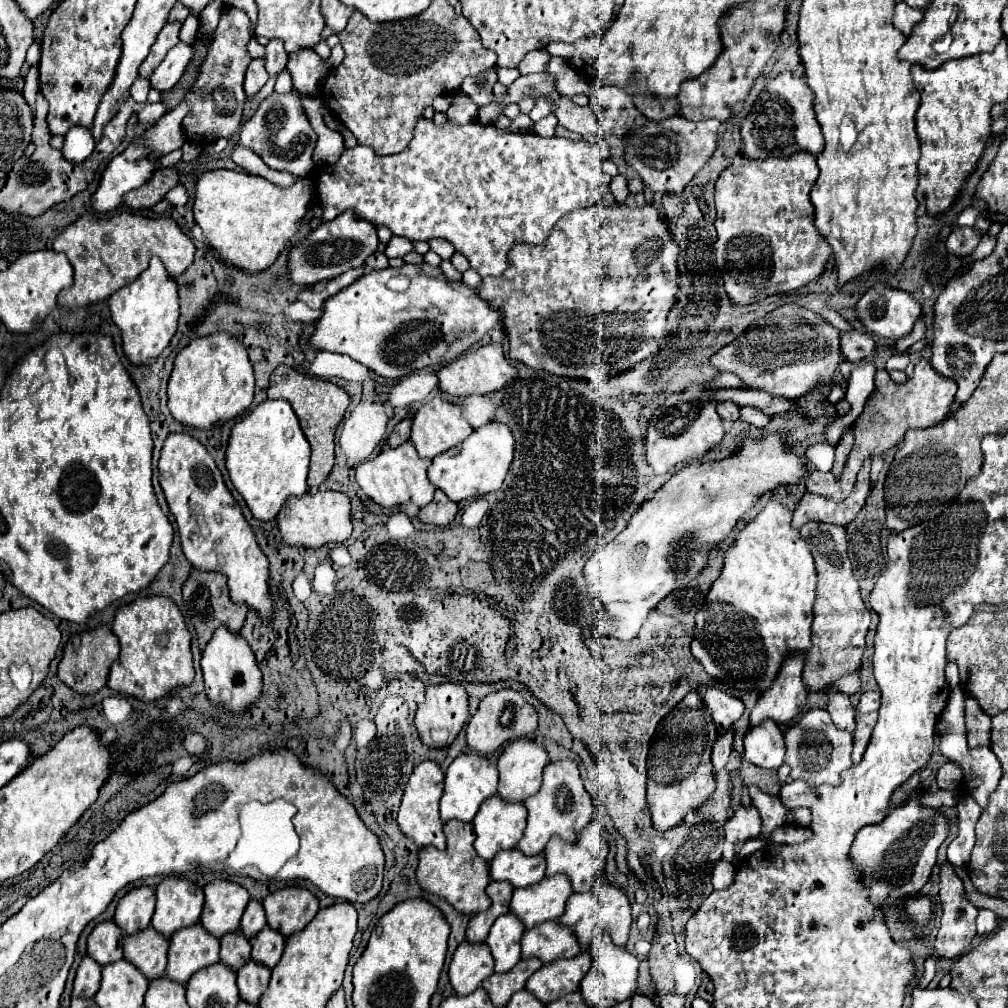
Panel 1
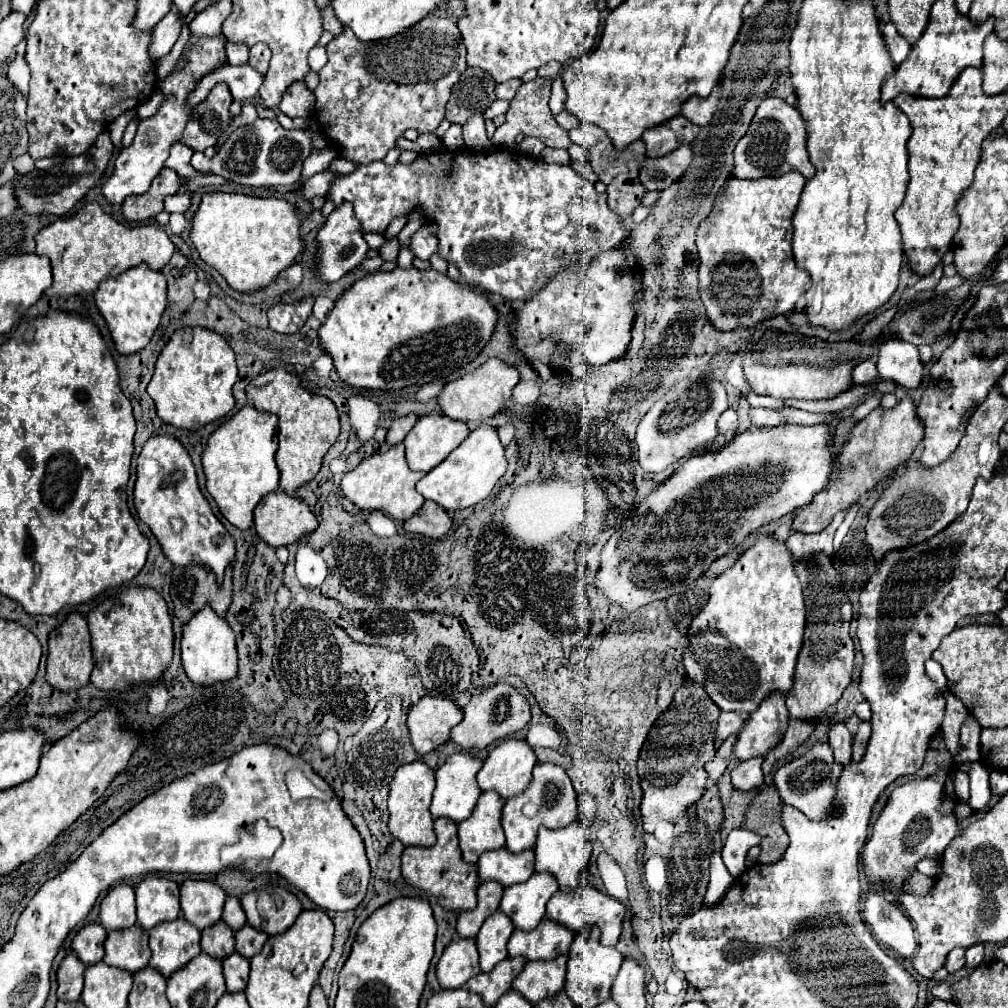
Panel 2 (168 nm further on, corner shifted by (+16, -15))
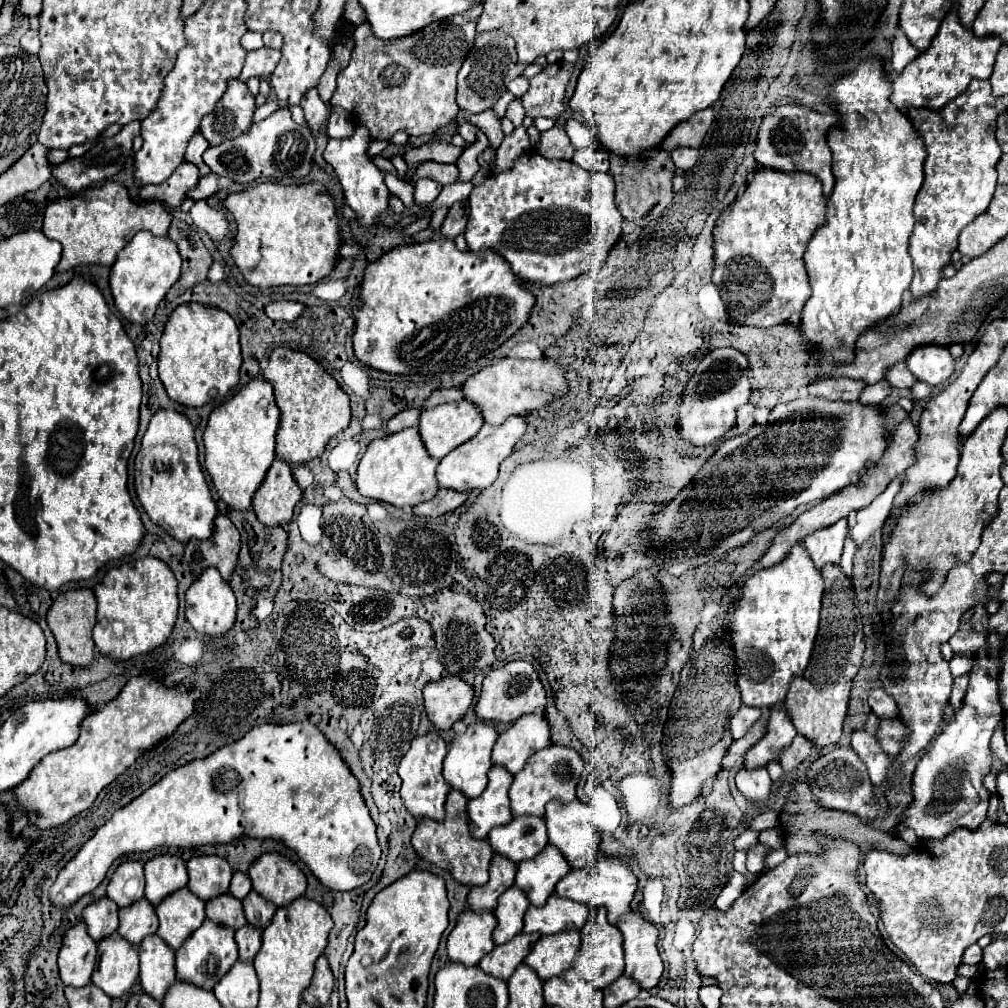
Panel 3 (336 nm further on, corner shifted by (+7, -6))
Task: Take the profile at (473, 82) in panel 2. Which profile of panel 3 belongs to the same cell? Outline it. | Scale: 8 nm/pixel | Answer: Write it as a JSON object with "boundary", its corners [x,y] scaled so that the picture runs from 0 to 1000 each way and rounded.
{"boundary":[[[497,30],[489,32],[473,32],[469,50],[463,54],[457,69],[455,69],[455,91],[453,91],[453,103],[457,109],[463,109],[467,113],[475,113],[479,109],[485,109],[491,105],[491,101],[501,93],[503,83],[517,75],[523,63],[517,63],[511,54],[511,42],[505,38],[505,34],[497,34]]]}

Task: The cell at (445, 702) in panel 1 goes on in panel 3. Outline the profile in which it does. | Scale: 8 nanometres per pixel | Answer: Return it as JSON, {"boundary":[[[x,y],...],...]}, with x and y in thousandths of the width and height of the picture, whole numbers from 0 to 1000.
{"boundary":[[[453,671],[426,677],[420,683],[422,704],[426,708],[426,714],[436,724],[445,724],[449,716],[457,714],[465,704],[469,690],[469,681],[465,681]]]}

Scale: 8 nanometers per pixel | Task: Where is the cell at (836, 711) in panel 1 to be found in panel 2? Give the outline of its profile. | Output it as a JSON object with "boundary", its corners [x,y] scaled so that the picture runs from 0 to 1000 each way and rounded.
{"boundary":[[[825,717],[823,727],[821,727],[821,737],[827,747],[827,753],[835,759],[843,757],[843,739],[845,739],[845,729],[839,723],[837,717]]]}

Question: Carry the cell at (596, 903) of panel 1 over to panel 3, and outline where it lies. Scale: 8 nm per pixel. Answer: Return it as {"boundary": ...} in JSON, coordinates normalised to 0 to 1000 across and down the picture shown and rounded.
{"boundary":[[[594,845],[590,849],[590,861],[576,861],[576,863],[566,863],[557,875],[553,875],[551,885],[559,891],[570,893],[570,895],[580,895],[584,899],[600,899],[602,901],[602,913],[606,917],[612,917],[620,905],[624,905],[624,897],[628,893],[628,887],[632,883],[632,871],[626,865],[624,857],[618,855],[612,849],[602,849]]]}

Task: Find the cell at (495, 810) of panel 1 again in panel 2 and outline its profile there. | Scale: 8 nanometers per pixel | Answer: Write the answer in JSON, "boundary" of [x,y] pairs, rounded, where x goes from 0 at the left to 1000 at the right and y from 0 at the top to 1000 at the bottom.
{"boundary":[[[478,787],[468,809],[454,818],[460,856],[472,856],[480,844],[492,844],[500,840],[502,832],[496,816],[498,799],[500,795],[492,787]]]}

